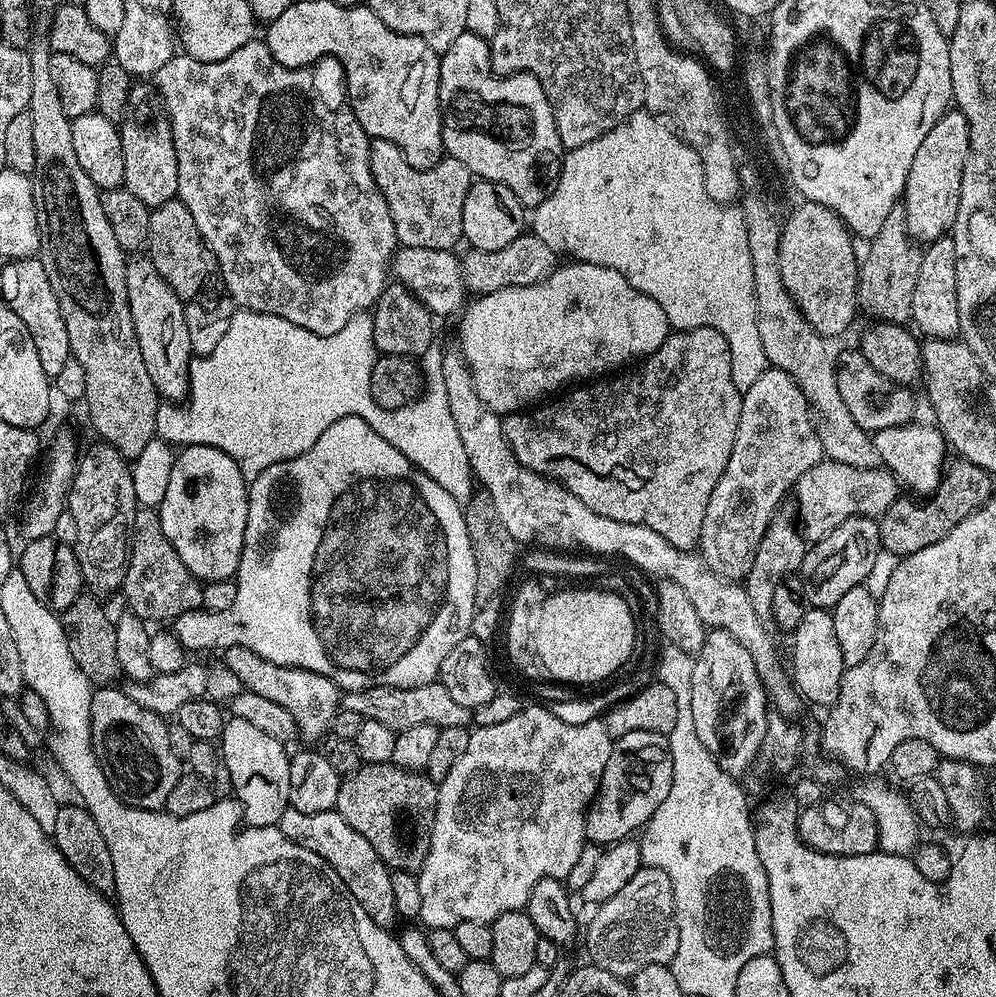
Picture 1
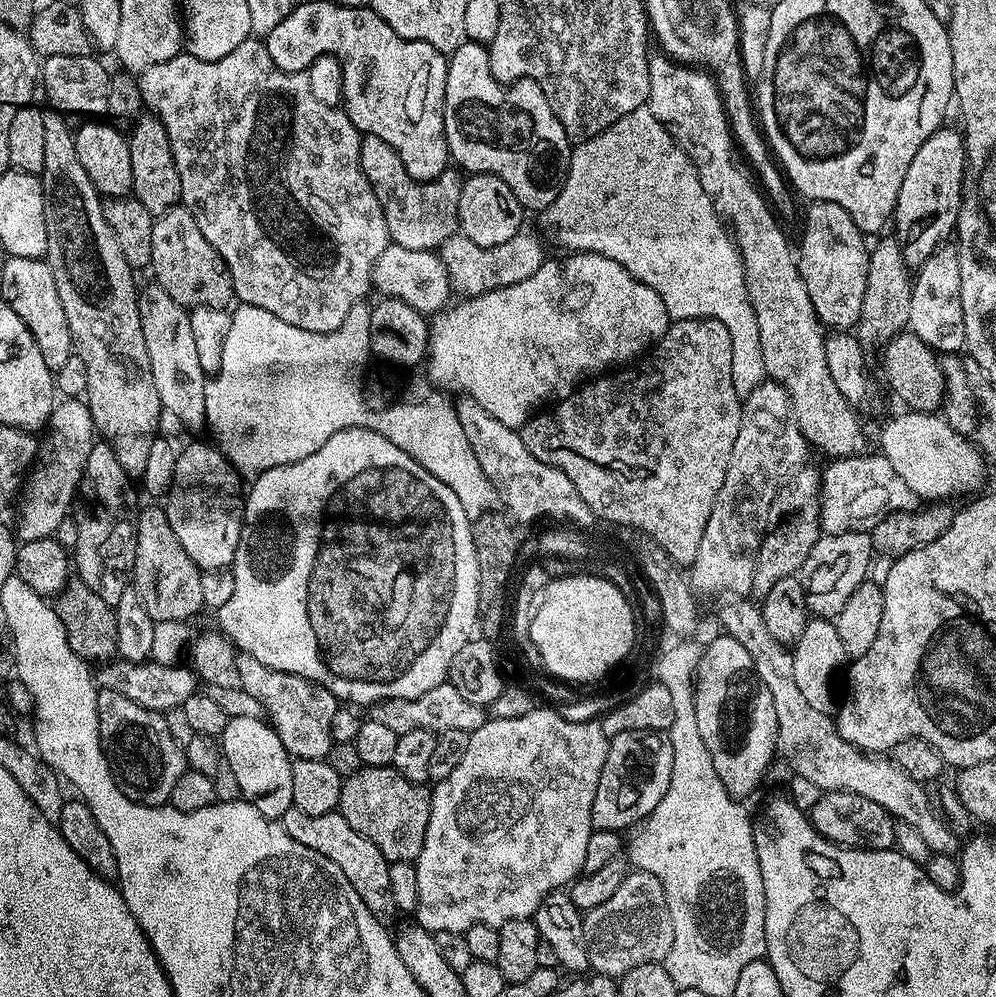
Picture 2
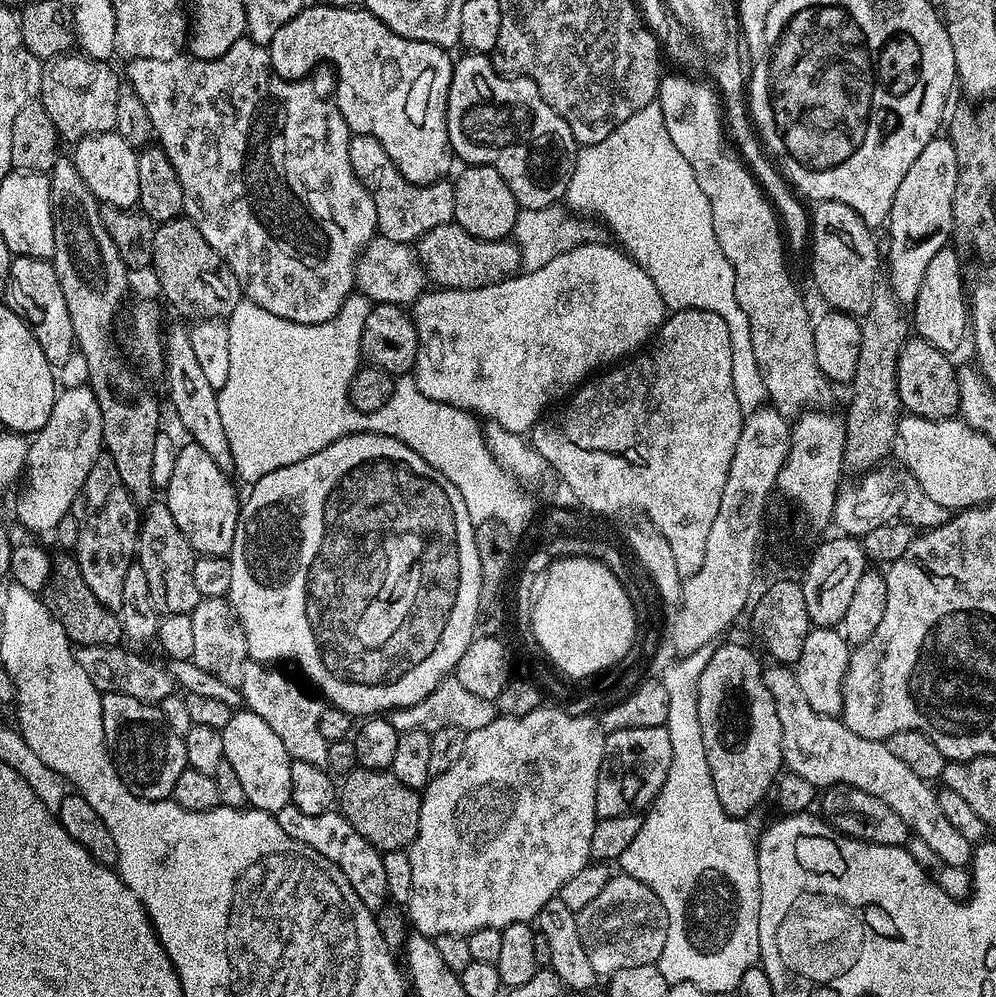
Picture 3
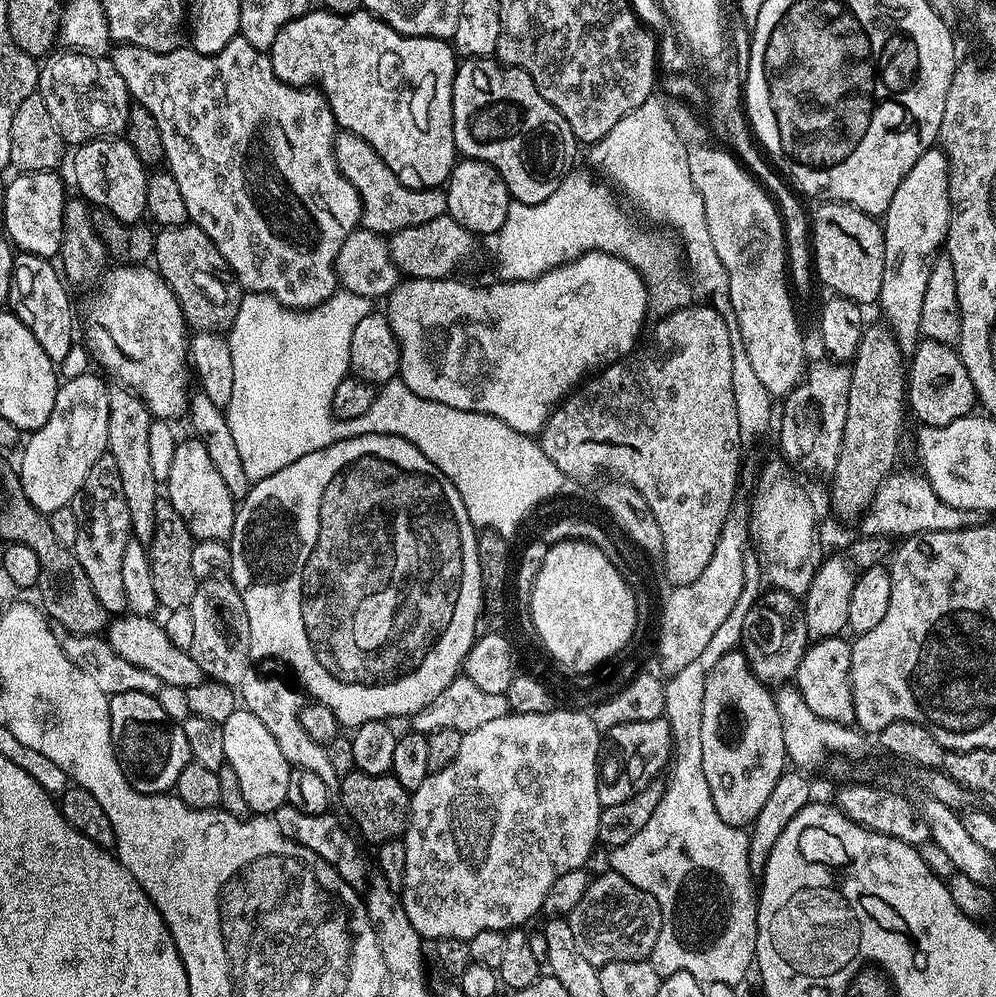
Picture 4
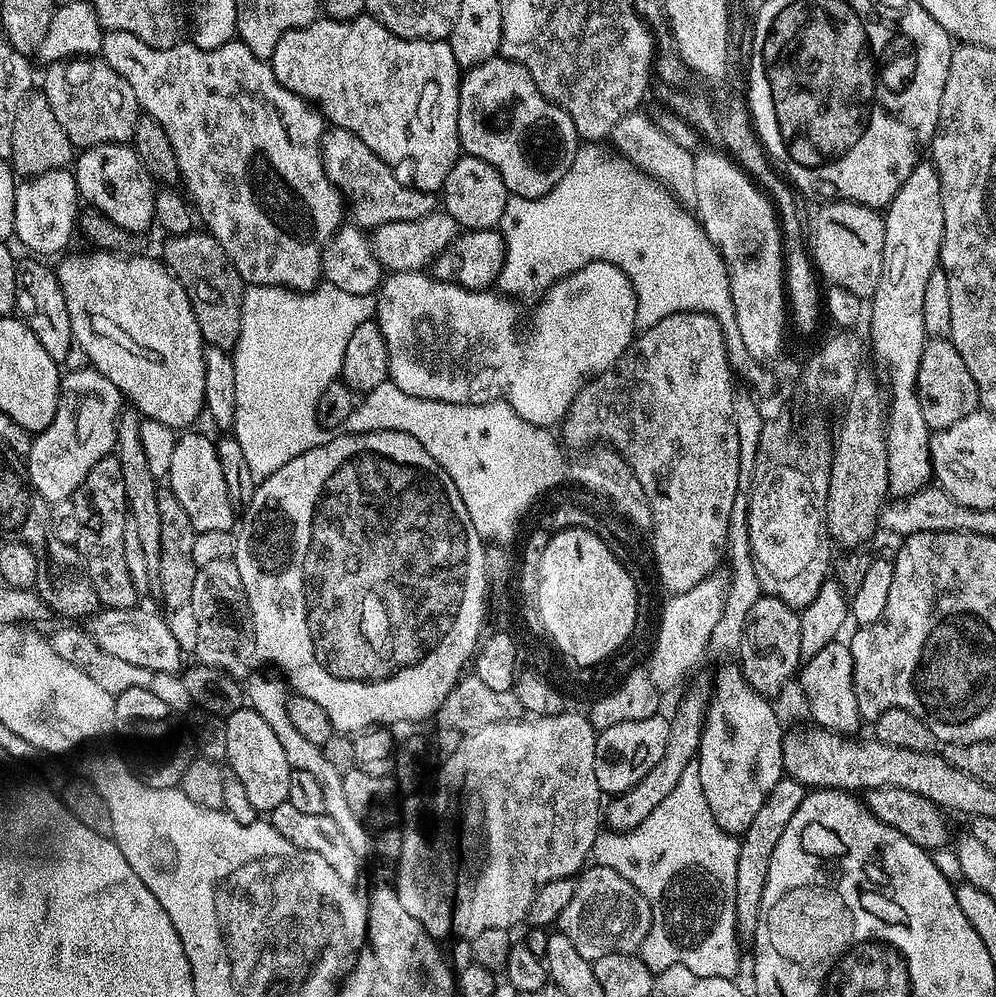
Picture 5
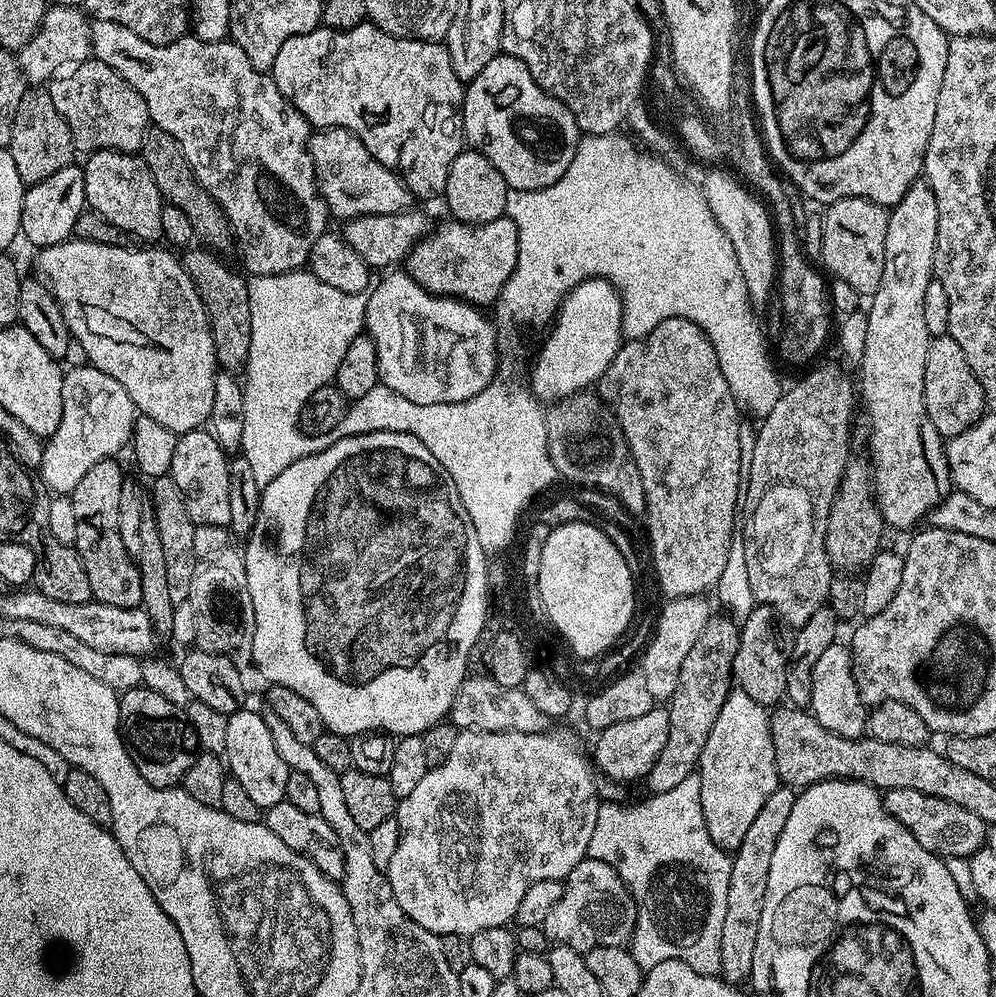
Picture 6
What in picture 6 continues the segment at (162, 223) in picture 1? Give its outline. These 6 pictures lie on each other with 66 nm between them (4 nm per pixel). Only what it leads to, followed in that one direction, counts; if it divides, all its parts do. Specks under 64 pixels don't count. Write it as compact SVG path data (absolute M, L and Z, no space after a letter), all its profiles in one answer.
M193 247L185 251L182 263L190 278L196 284L208 311L208 321L212 327L216 363L223 371L233 374L243 373L248 366L250 354L250 298L248 280L240 277L224 260L219 260L204 248Z

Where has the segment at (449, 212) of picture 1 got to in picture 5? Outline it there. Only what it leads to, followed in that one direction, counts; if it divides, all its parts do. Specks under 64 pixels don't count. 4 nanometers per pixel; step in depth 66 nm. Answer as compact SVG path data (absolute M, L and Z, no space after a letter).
M325 127L320 139L320 153L328 180L344 197L351 223L357 228L374 230L388 222L414 222L437 211L438 200L433 193L419 192L417 188L404 185L388 164L350 130Z

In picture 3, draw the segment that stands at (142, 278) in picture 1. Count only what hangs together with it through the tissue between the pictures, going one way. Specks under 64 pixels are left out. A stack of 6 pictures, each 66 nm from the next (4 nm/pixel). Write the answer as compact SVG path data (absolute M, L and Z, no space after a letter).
M183 323L167 329L164 341L164 359L162 376L168 379L168 400L176 411L182 427L188 431L187 439L191 443L202 446L210 459L218 465L218 470L229 474L235 473L234 454L230 454L230 438L226 438L226 430L222 427L222 417L218 414L216 401L217 389L210 386L210 381L202 375L202 369L194 358L194 350L190 346L188 328Z

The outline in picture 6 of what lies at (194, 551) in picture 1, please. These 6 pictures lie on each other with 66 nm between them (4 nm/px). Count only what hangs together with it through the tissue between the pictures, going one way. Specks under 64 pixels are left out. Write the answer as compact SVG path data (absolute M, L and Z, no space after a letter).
M196 428L193 432L182 432L176 437L174 462L171 476L182 490L186 510L195 524L222 526L228 528L230 522L230 470L229 453L213 438L211 431Z

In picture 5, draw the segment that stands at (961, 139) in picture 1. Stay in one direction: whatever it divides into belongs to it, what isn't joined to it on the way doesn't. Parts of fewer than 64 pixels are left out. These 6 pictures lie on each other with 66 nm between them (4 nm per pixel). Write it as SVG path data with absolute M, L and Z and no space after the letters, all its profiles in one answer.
M921 162L914 166L914 170L910 170L910 178L906 178L906 182L902 182L902 190L898 190L898 194L894 194L894 198L883 213L883 218L884 265L882 266L882 278L878 282L878 290L874 290L874 294L870 297L872 313L868 316L868 332L872 335L872 352L876 355L877 369L881 377L888 372L918 372L918 362L922 362L922 350L929 339L926 334L926 321L922 318L922 301L926 295L926 281L930 279L930 274L934 274L934 270L940 262L940 247L942 246L942 234L944 233L944 223L942 222L942 186L938 182L938 170L932 163Z

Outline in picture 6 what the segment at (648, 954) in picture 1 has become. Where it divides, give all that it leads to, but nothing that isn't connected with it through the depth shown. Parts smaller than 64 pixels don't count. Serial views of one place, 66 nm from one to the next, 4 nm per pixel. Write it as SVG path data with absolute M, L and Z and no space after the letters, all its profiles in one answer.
M585 858L570 870L570 874L563 881L564 893L560 901L544 916L542 927L552 944L565 944L574 950L587 953L598 946L624 946L631 941L632 929L636 927L636 903L628 893L627 886L622 882L620 875L606 862L598 862Z

